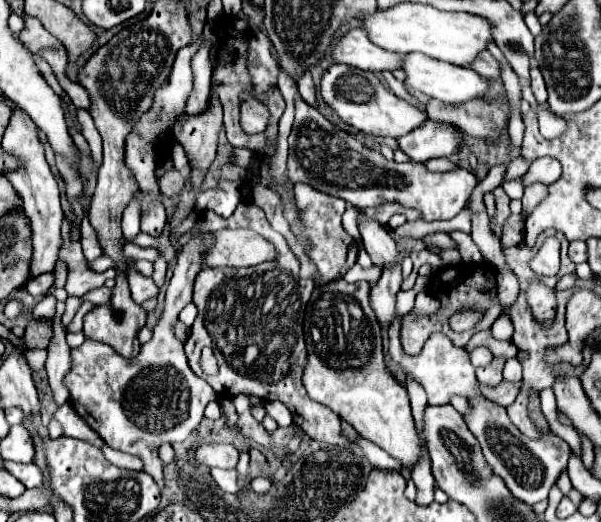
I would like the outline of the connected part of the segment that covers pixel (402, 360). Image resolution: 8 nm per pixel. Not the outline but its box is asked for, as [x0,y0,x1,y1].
[389,319,483,405]

